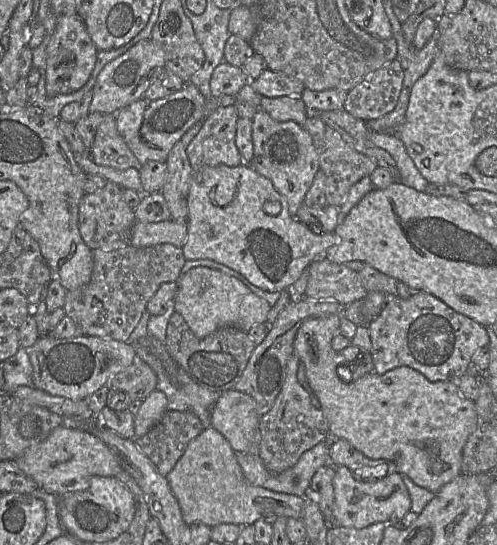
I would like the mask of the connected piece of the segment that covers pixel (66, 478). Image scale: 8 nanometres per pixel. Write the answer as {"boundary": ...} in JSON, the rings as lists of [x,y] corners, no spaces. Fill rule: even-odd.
{"boundary":[[[66,426],[55,428],[46,439],[30,447],[19,456],[16,462],[18,467],[36,482],[39,489],[56,496],[87,489],[89,480],[93,476],[116,477],[122,471],[122,467],[113,452],[98,437],[84,429]]]}

